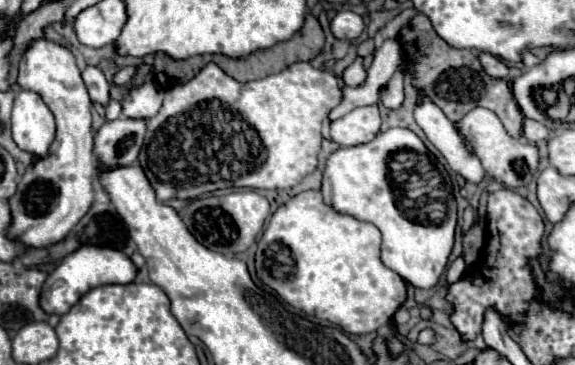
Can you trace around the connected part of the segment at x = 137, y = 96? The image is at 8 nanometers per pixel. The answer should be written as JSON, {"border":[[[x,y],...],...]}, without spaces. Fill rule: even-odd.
{"border":[[[149,82],[137,86],[123,100],[123,116],[135,120],[151,120],[159,112],[161,102],[163,102],[163,92],[157,88],[157,84]]]}

